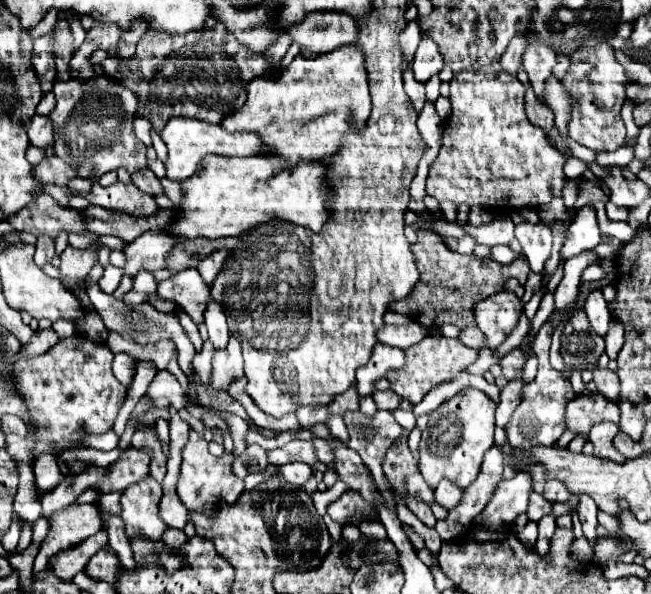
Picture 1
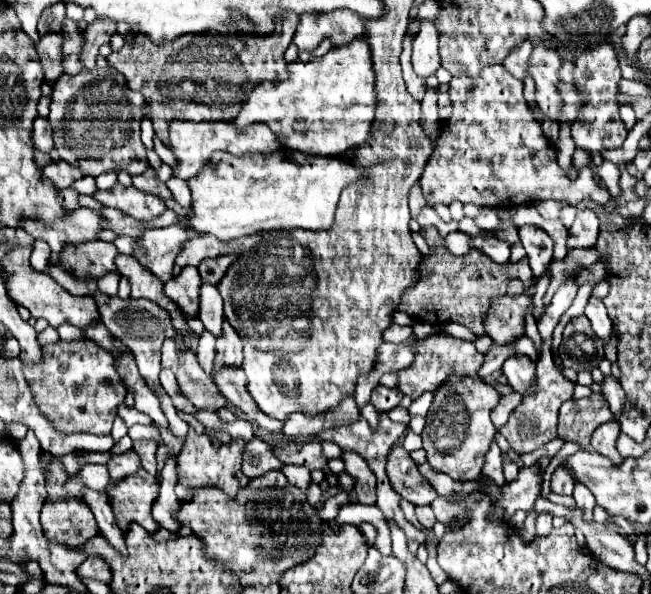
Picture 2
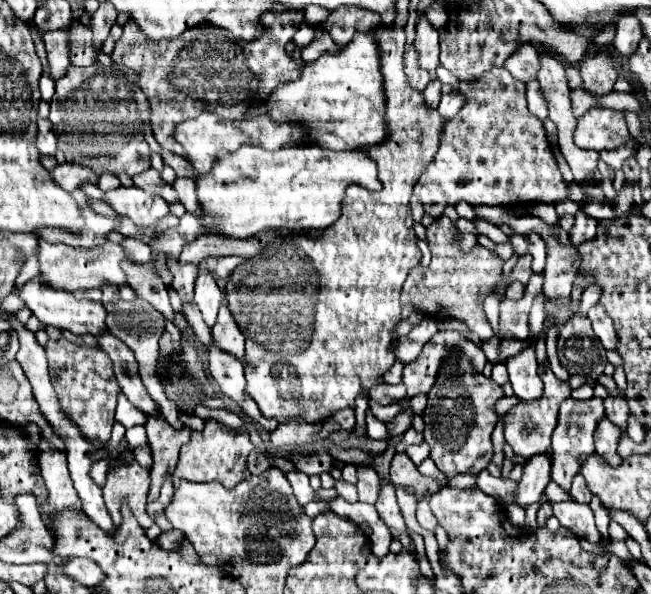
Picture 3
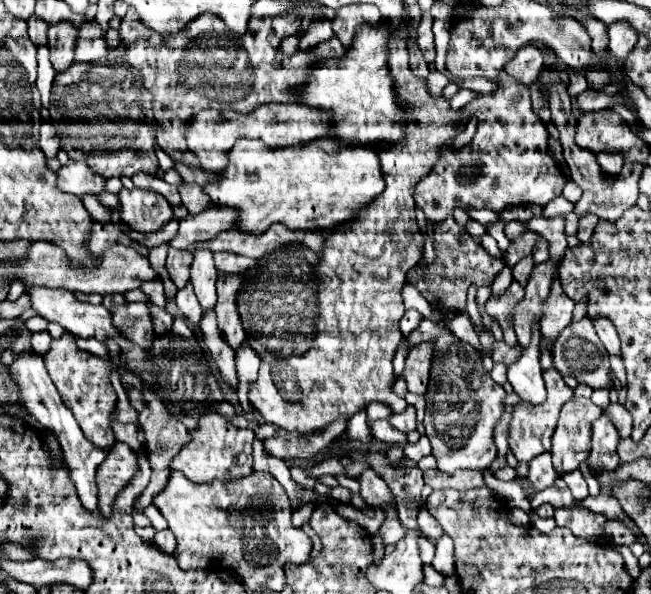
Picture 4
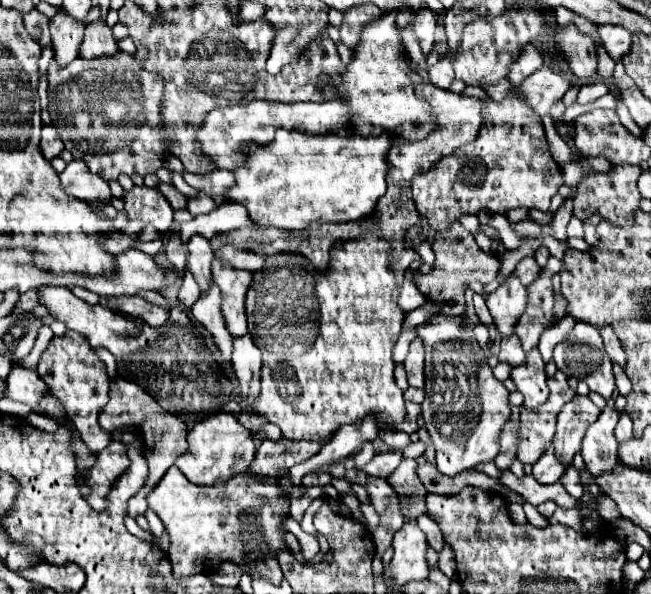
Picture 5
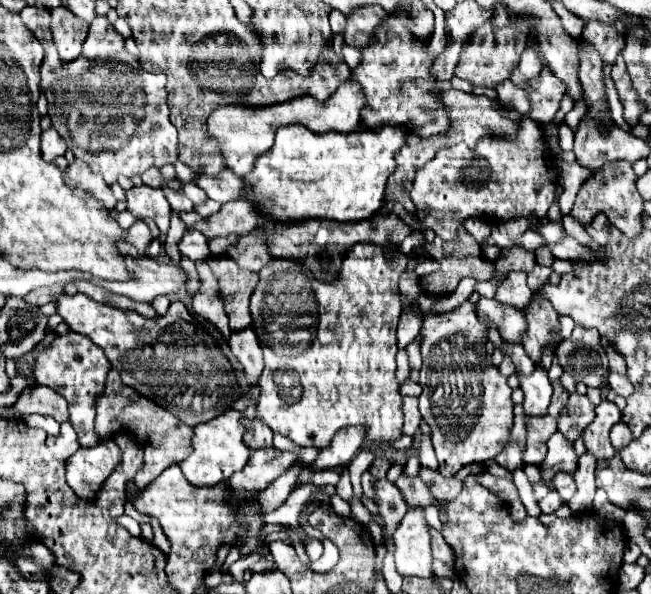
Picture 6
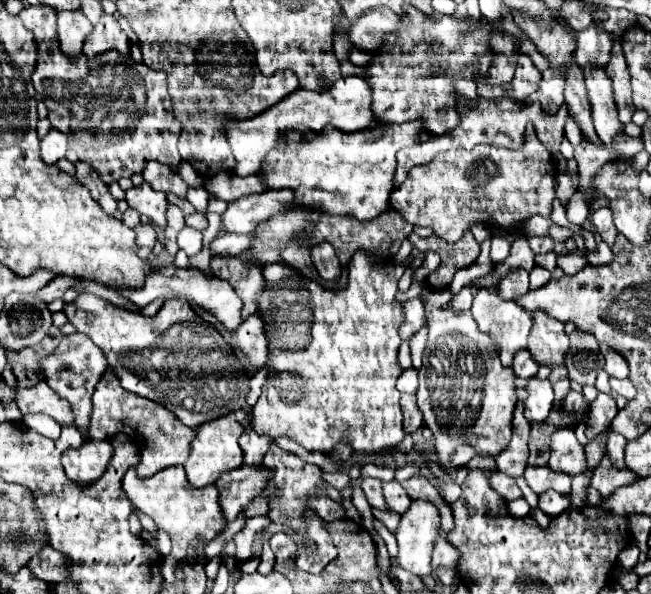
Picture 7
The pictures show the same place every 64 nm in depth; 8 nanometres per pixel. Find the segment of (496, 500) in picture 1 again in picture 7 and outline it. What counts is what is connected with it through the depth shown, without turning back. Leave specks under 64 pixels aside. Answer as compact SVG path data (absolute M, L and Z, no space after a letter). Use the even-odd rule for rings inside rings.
M560 428L552 436L552 456L548 466L552 470L568 472L568 474L580 474L586 470L586 452L582 444L578 442L572 428Z

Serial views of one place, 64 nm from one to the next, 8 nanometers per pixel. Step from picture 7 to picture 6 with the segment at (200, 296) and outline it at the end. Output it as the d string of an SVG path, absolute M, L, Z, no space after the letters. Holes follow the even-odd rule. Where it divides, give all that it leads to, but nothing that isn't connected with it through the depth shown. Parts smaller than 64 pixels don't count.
M144 258L144 260L132 260L132 264L128 264L128 268L132 268L132 280L128 284L108 284L104 280L92 280L116 294L128 296L136 302L144 302L150 304L154 298L158 296L172 296L176 294L176 290L186 288L188 284L188 274L174 264L158 264L152 258Z

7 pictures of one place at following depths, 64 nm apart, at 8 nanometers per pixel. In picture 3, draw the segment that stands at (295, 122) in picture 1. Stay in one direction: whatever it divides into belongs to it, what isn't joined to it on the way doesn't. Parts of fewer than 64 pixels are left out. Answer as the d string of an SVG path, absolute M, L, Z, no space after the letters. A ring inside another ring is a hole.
M356 32L352 42L338 54L322 54L316 62L304 66L302 76L294 82L280 84L258 112L270 112L274 120L302 120L310 128L310 142L332 150L366 150L384 144L388 138L386 118L386 90L380 72L380 48L372 32Z

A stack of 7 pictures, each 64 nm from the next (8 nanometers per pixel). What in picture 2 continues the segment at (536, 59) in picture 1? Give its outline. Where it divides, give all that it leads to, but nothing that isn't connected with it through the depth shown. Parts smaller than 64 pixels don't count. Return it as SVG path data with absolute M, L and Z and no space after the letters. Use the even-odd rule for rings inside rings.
M536 44L534 52L530 56L532 66L532 78L536 82L536 102L544 114L548 114L552 120L558 120L562 112L562 98L558 84L558 72L562 68L560 52L546 44Z

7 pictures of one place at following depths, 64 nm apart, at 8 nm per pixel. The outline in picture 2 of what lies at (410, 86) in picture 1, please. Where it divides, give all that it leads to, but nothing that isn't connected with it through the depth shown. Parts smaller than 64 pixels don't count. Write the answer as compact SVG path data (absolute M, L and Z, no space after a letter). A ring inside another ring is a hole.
M406 36L404 38L404 52L400 56L400 62L402 62L402 72L404 72L404 82L406 82L406 88L408 92L414 96L414 100L422 100L424 92L426 92L426 78L420 78L414 68L412 68L412 62L410 62L410 52L412 52L412 38Z

